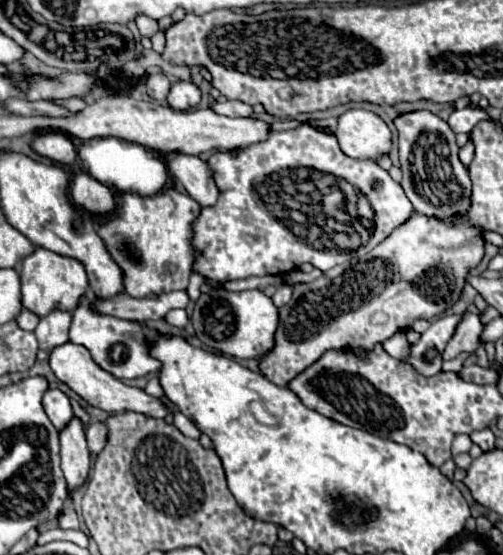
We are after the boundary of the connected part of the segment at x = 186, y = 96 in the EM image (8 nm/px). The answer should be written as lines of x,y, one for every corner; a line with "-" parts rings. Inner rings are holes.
176,82
172,84
172,90
168,94
168,104
174,110
196,110
196,106
200,104
200,88
194,82

